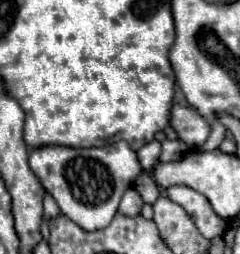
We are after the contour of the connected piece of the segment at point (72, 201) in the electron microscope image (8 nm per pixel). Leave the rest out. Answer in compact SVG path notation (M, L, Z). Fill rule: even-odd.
M118 140L102 148L36 148L30 150L30 168L44 190L56 200L60 212L88 232L106 228L112 222L122 194L134 186L142 172L136 152L126 140Z

